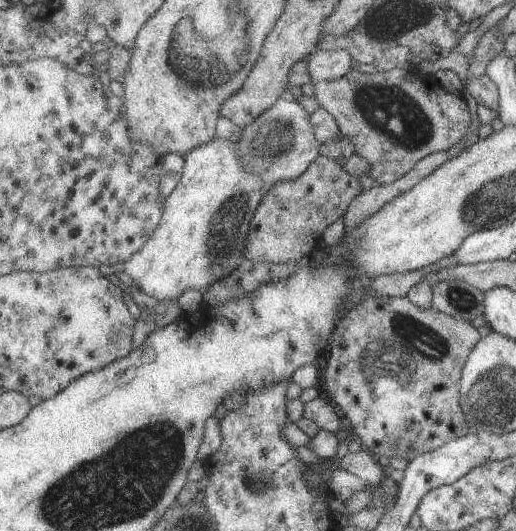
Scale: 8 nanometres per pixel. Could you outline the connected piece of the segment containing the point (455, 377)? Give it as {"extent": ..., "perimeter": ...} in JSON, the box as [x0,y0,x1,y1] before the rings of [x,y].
{"extent":[324,293,482,462],"perimeter":[[[366,293],[352,308],[349,308],[344,316],[337,322],[336,328],[331,332],[331,340],[328,342],[328,360],[324,368],[324,388],[328,390],[327,394],[336,404],[336,409],[340,415],[346,416],[348,422],[352,425],[354,439],[366,448],[376,457],[403,458],[410,462],[415,456],[425,452],[433,451],[443,444],[454,440],[455,438],[467,435],[471,430],[459,405],[459,382],[461,370],[466,362],[469,352],[482,336],[480,329],[470,324],[470,321],[457,319],[448,316],[434,307],[419,307],[412,304],[408,297],[379,297],[372,293]]]}

